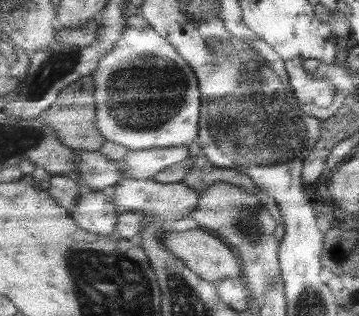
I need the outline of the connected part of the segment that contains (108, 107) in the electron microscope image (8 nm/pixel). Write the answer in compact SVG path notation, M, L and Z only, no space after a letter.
M131 27L125 29L117 48L103 58L93 79L97 83L95 99L98 102L98 126L108 141L126 145L133 152L139 152L191 147L199 139L203 95L198 74L179 54L177 48L153 27L143 30Z

